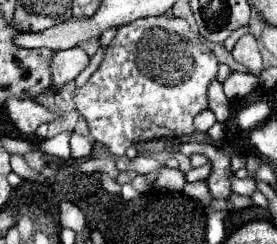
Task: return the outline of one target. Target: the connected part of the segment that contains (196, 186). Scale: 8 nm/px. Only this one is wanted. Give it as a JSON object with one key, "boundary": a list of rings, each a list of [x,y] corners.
{"boundary":[[[201,180],[201,182],[193,182],[193,184],[185,184],[183,190],[187,192],[189,198],[201,202],[203,206],[209,206],[211,200],[213,200],[211,194],[209,194],[209,188],[207,188],[207,182],[205,182],[205,180]]]}

